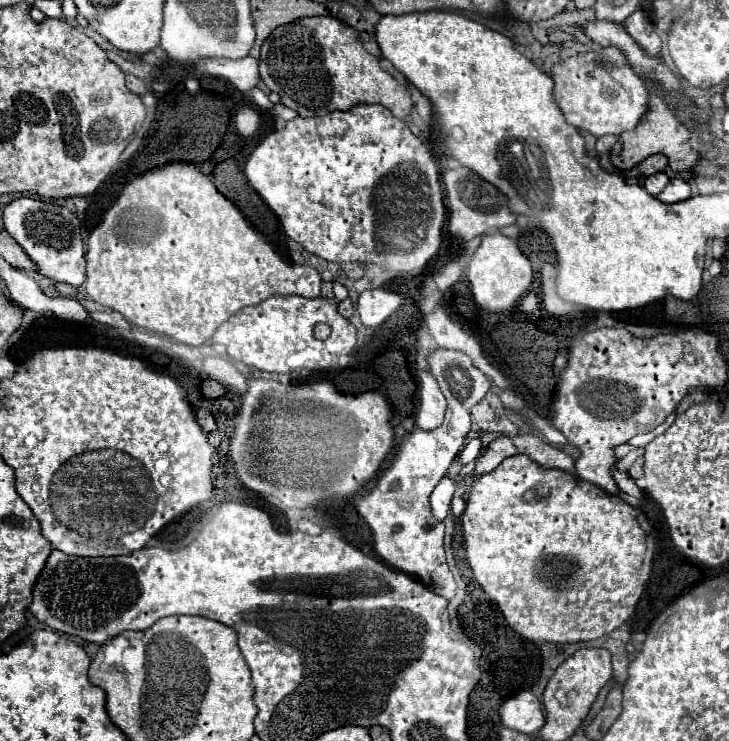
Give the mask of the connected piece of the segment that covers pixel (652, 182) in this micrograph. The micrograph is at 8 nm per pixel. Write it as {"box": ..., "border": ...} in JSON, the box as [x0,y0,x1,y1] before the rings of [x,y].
{"box":[644,172,668,196],"border":[[[656,172],[656,174],[652,174],[652,176],[648,176],[646,180],[644,180],[644,188],[648,190],[648,194],[652,194],[652,196],[656,196],[656,194],[660,194],[662,192],[662,188],[668,184],[668,174],[666,172]]]}

